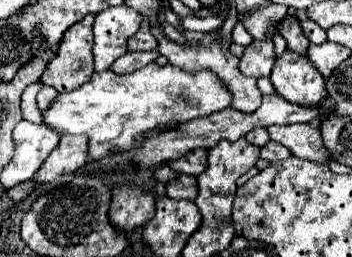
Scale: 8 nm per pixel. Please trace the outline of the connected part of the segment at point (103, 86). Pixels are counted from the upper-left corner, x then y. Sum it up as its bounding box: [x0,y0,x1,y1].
[43,63,233,159]

